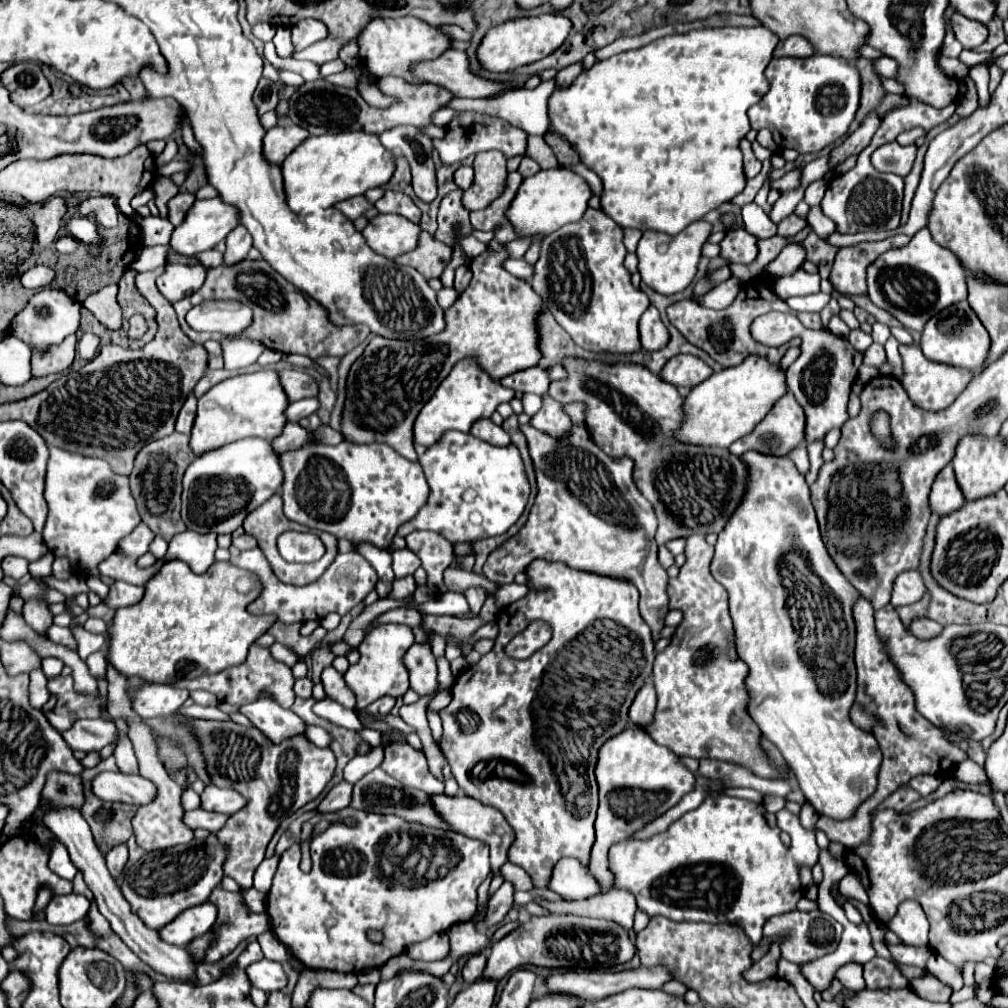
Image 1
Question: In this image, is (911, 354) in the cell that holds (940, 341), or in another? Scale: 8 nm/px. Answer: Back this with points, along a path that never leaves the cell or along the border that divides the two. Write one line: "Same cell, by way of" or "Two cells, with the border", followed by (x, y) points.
Two cells, with the border (918, 343), (923, 355), (929, 361), (952, 366), (952, 368), (964, 369), (965, 371), (972, 372), (973, 376)

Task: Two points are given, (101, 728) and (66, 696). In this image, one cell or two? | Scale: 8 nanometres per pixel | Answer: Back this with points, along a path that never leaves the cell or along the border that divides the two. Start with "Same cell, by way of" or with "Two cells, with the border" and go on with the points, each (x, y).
Two cells, with the border (62, 734), (67, 729), (70, 729), (77, 721), (83, 719), (98, 719), (102, 717)

